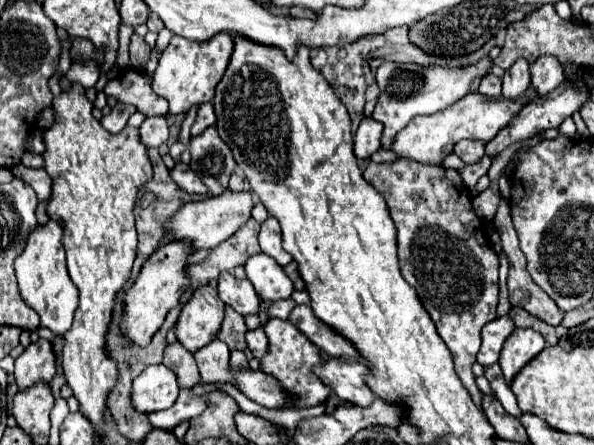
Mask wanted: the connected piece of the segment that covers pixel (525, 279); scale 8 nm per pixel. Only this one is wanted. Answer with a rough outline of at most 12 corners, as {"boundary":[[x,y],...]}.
{"boundary":[[507,198],[493,224],[509,260],[509,302],[559,326],[563,312],[531,280]]}

